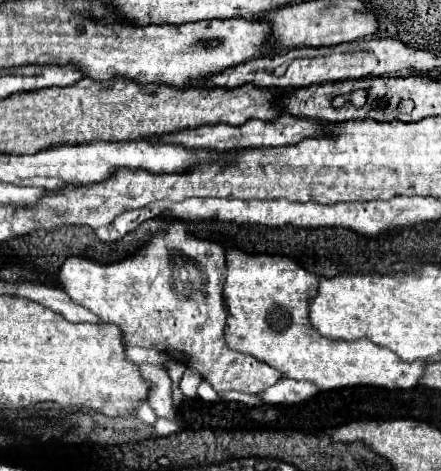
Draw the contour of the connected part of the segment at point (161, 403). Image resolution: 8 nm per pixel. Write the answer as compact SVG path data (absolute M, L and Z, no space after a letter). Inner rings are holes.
M138 364L138 370L142 374L142 380L150 384L146 400L156 412L156 416L176 420L172 406L172 380L166 374L166 370L154 364Z

